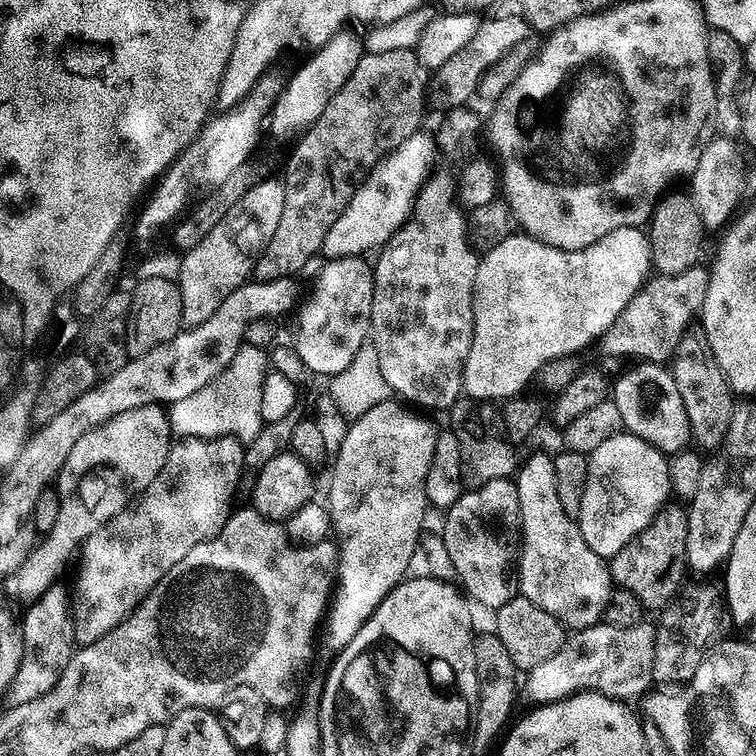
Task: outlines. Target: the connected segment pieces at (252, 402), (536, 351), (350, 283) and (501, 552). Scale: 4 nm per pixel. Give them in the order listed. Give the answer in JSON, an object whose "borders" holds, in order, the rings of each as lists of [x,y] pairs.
{"borders":[[[[241,344],[232,361],[215,379],[200,390],[194,390],[194,394],[190,394],[188,398],[174,401],[167,409],[169,429],[180,438],[233,436],[241,442],[252,440],[260,429],[262,409],[266,404],[266,377],[270,371],[268,354],[258,346]]],[[[639,227],[610,230],[610,234],[598,238],[598,242],[594,242],[582,250],[562,250],[561,248],[555,248],[527,234],[513,234],[507,236],[502,242],[498,242],[498,246],[494,246],[489,252],[483,253],[480,256],[478,274],[474,278],[474,290],[472,291],[474,338],[470,346],[470,354],[466,354],[466,358],[464,359],[463,395],[477,402],[485,402],[484,400],[504,402],[511,397],[519,397],[525,391],[523,388],[527,386],[531,378],[533,381],[533,378],[539,373],[540,367],[546,362],[556,360],[559,356],[578,354],[592,339],[593,343],[597,338],[603,336],[605,330],[614,322],[614,318],[618,318],[618,314],[622,314],[626,302],[630,302],[630,298],[634,298],[636,291],[640,289],[645,280],[649,279],[651,268],[652,251],[648,245],[647,235]]],[[[363,255],[359,256],[337,256],[325,259],[324,265],[320,268],[320,273],[316,276],[316,281],[312,284],[312,289],[308,292],[308,297],[299,301],[295,309],[296,321],[292,324],[292,348],[296,351],[296,356],[312,372],[317,372],[320,376],[331,378],[344,370],[354,356],[358,354],[360,347],[366,344],[370,336],[370,314],[372,313],[372,303],[374,302],[374,282],[372,281],[373,265],[368,264]]],[[[511,479],[486,482],[477,488],[468,488],[444,513],[444,549],[450,554],[451,571],[456,571],[455,579],[459,587],[473,601],[477,600],[484,608],[495,610],[506,606],[514,595],[514,576],[508,571],[513,571],[517,563],[522,537],[520,534],[520,511],[518,510],[518,490]]]]}

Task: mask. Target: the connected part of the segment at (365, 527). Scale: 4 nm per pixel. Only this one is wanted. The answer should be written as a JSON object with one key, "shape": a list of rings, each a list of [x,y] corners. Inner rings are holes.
{"shape":[[[389,398],[349,423],[341,449],[334,455],[336,465],[332,468],[332,481],[328,484],[326,507],[332,519],[338,555],[334,591],[318,636],[319,647],[321,644],[329,654],[343,650],[350,638],[354,638],[354,634],[362,630],[362,626],[370,618],[370,614],[374,614],[386,594],[390,594],[390,590],[409,575],[412,555],[415,552],[417,555],[418,545],[422,540],[420,527],[424,524],[424,511],[429,511],[430,508],[424,479],[430,458],[433,457],[438,431],[437,425],[432,425],[424,416],[427,415]]]}

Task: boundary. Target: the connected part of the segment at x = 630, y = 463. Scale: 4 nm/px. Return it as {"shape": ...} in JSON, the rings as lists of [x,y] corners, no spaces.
{"shape":[[[621,430],[614,438],[606,438],[606,442],[602,442],[602,446],[588,456],[586,490],[582,490],[582,510],[578,521],[582,538],[586,538],[586,546],[590,546],[594,554],[605,558],[618,554],[622,546],[629,544],[649,524],[656,511],[669,503],[671,496],[668,456],[665,453],[627,430]]]}

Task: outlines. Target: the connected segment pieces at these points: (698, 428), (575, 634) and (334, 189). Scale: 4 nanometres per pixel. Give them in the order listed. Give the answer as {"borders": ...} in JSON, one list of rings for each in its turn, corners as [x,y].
{"borders":[[[[689,326],[682,334],[670,361],[670,371],[678,394],[682,394],[682,406],[686,406],[686,418],[692,431],[691,439],[701,444],[701,449],[714,450],[724,440],[734,407],[734,393],[728,387],[722,370],[716,365],[714,354],[708,345],[704,329]]],[[[603,622],[591,624],[588,628],[573,631],[564,641],[564,645],[556,654],[550,654],[538,666],[527,669],[522,680],[522,696],[529,700],[529,705],[553,704],[555,700],[563,700],[565,696],[574,696],[577,692],[601,692],[604,696],[611,696],[614,700],[631,701],[631,696],[641,697],[653,687],[652,667],[654,666],[654,638],[656,629],[648,622],[641,622],[634,626],[619,628]]],[[[413,49],[389,50],[386,53],[365,52],[353,74],[327,103],[322,114],[309,125],[301,135],[296,149],[288,156],[288,165],[284,168],[282,183],[286,202],[282,206],[282,218],[278,218],[278,230],[274,238],[266,242],[260,252],[254,269],[255,279],[277,280],[287,276],[295,277],[324,247],[326,230],[334,226],[336,216],[346,210],[358,177],[365,170],[373,168],[387,152],[399,146],[415,132],[421,131],[420,119],[426,111],[426,89],[430,79],[429,69],[418,62]]]]}

